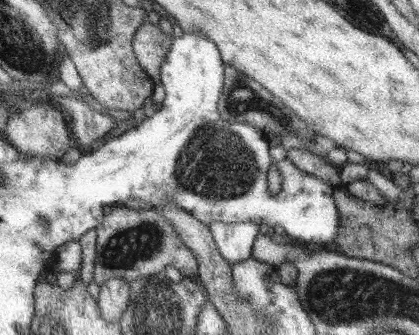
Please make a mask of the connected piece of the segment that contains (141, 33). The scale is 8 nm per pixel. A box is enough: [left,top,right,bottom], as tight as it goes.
[133,22,174,82]

